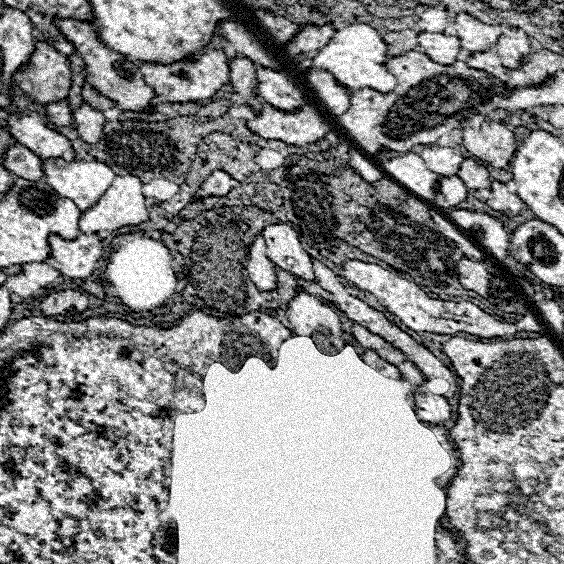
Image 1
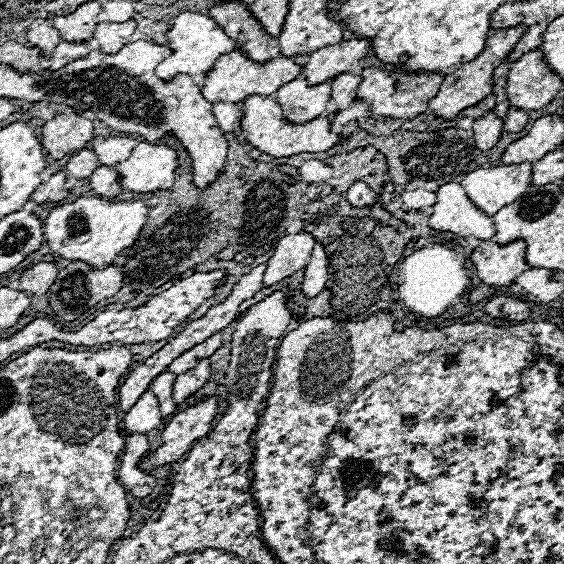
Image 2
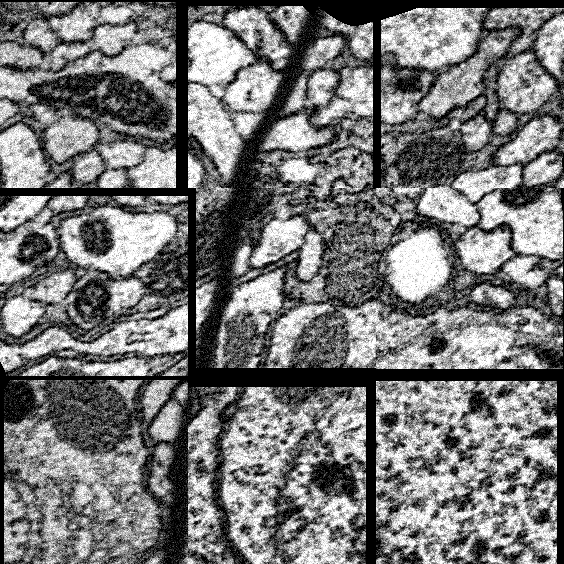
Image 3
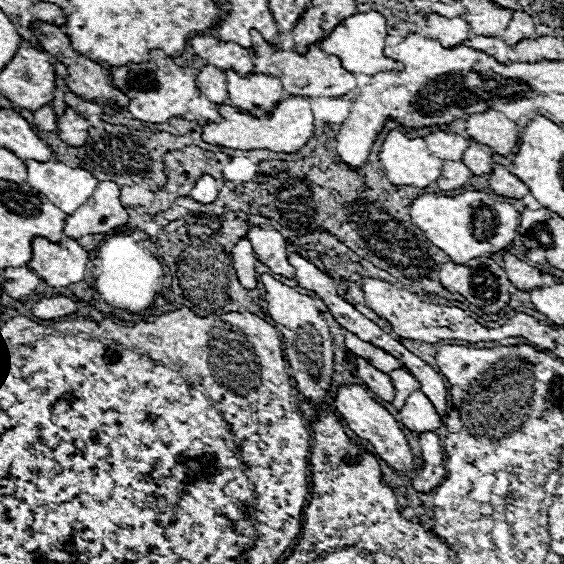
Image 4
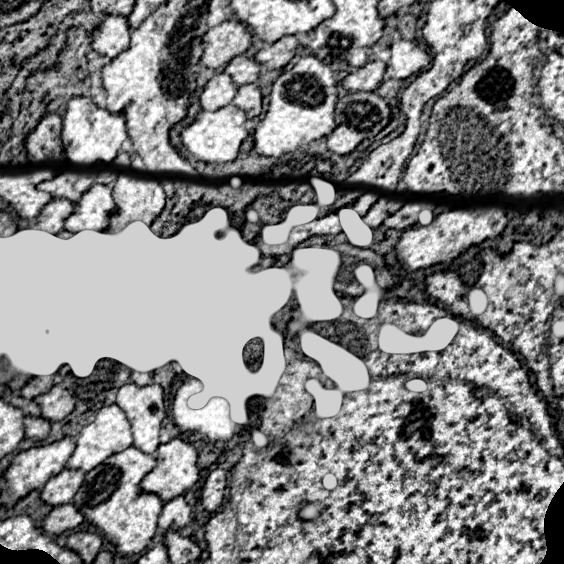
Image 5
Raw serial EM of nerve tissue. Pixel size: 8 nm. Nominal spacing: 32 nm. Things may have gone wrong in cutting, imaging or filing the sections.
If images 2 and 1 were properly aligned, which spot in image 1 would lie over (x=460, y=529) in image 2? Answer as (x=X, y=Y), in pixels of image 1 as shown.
(x=107, y=525)

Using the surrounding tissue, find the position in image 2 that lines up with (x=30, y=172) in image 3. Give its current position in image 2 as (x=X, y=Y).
(x=29, y=167)

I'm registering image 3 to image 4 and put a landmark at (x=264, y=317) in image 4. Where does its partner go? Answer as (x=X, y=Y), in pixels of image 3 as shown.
(x=290, y=304)

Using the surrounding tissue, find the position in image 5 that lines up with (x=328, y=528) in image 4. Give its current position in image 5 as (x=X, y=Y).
(x=526, y=325)

